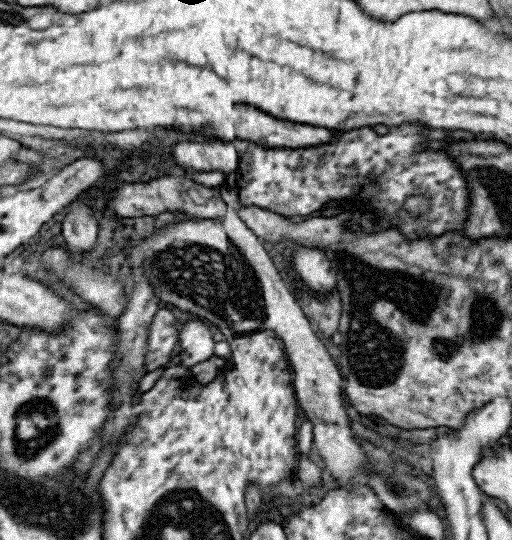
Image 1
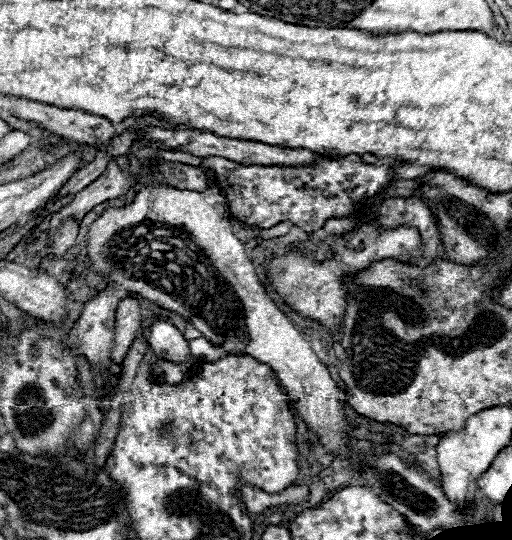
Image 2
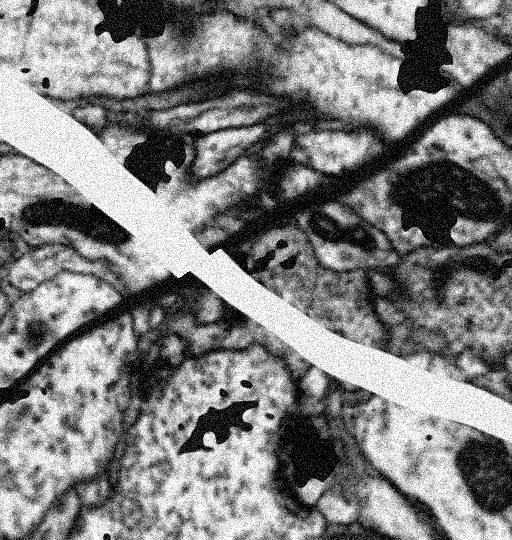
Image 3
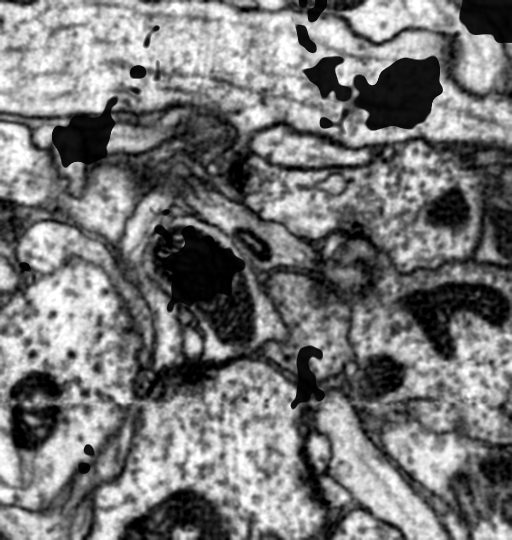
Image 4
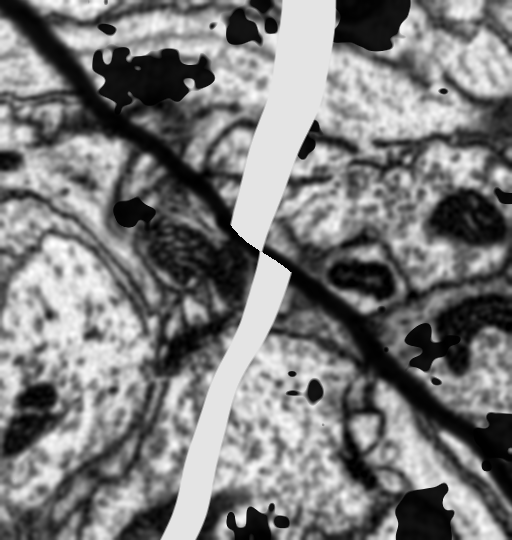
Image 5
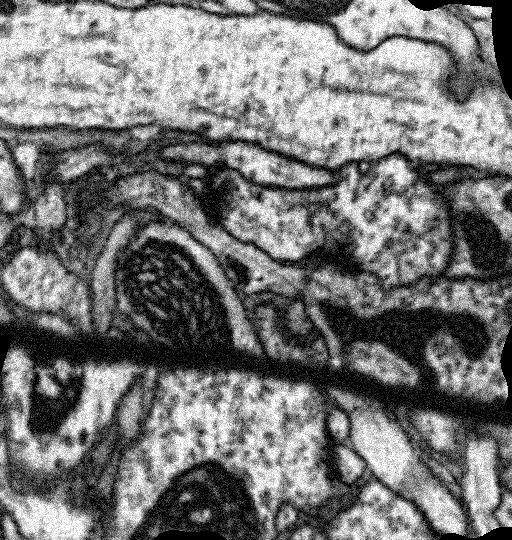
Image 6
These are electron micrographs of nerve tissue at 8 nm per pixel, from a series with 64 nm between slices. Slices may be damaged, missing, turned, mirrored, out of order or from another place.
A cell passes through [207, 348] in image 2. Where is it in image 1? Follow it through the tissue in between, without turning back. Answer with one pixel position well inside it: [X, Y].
[221, 349]

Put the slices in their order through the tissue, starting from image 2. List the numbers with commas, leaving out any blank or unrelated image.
2, 1, 6, 4, 5, 3

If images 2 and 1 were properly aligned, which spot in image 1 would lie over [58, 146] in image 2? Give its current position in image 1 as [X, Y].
[60, 160]

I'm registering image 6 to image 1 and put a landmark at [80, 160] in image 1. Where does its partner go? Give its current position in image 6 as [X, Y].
[53, 162]

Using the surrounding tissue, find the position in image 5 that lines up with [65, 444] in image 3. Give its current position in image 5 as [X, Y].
[89, 432]

